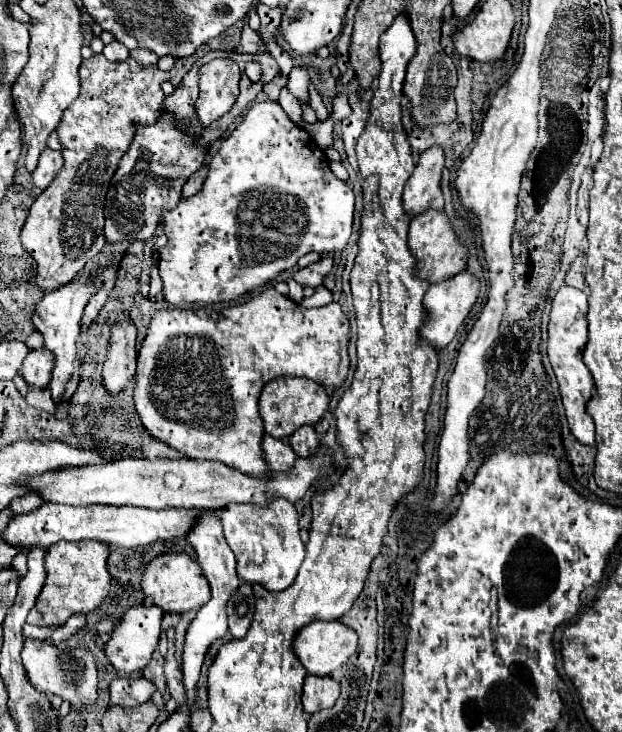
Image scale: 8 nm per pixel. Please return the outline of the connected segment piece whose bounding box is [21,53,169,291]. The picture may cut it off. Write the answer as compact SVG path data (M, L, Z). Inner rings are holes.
M101 53L83 59L81 69L81 93L73 101L71 107L65 109L63 119L57 127L57 135L63 143L63 159L65 167L57 175L57 179L33 201L27 221L21 229L21 245L37 263L37 285L43 291L53 291L53 287L63 287L65 283L71 283L77 273L87 265L87 261L93 261L103 245L105 245L105 233L103 233L103 205L105 205L105 191L109 189L109 181L133 143L133 135L137 133L137 127L145 127L149 123L155 123L161 117L161 103L163 103L163 91L161 83L169 79L169 73L159 71L155 65L141 67L135 59L127 59L121 63L107 61Z

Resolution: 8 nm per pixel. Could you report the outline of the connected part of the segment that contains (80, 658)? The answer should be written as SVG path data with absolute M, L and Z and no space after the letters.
M27 639L21 651L21 659L33 687L45 695L59 695L71 707L93 707L99 699L99 673L93 653L87 645L49 645L45 641Z

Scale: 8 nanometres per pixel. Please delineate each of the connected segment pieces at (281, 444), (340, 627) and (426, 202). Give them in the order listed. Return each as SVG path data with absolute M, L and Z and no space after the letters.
M271 435L263 437L263 453L265 453L265 461L273 471L289 471L293 467L293 463L297 461L295 451L289 447L287 441L275 439Z
M315 621L297 633L293 649L309 673L331 675L333 671L341 669L345 661L349 661L349 657L357 651L357 643L357 633L351 627L345 627L341 621Z
M429 147L417 159L415 171L409 177L403 191L405 211L415 217L427 209L443 209L441 173L445 165L445 153L441 147Z

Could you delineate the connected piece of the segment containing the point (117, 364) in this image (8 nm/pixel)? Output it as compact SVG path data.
M119 321L111 329L111 347L103 363L103 383L109 397L119 395L135 377L137 329L133 321Z

